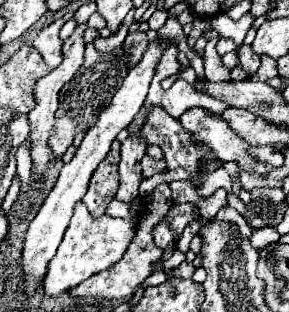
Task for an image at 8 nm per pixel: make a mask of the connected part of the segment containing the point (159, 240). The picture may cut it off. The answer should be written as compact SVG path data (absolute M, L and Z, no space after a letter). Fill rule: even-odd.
M160 221L160 223L154 227L154 231L152 231L152 237L154 237L154 243L156 243L160 249L164 249L168 243L176 241L166 221Z

